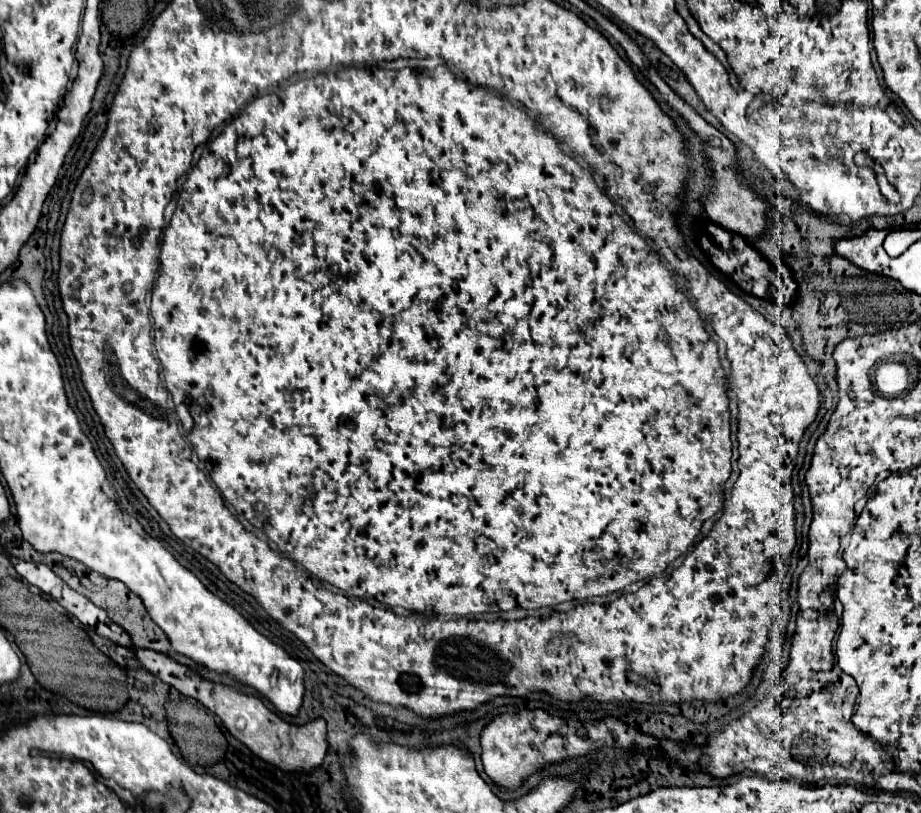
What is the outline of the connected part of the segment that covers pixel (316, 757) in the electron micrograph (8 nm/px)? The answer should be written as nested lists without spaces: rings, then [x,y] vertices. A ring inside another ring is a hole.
[[[174,679],[174,681],[184,681],[182,685],[170,685],[178,689],[182,695],[198,699],[206,709],[216,713],[222,723],[228,727],[228,731],[240,739],[252,753],[256,753],[260,759],[280,767],[282,771],[312,771],[318,767],[326,755],[328,741],[326,741],[326,723],[322,719],[316,719],[312,723],[306,723],[302,727],[286,723],[280,719],[276,713],[272,713],[260,697],[246,695],[242,691],[236,691],[234,687],[228,685],[218,685],[208,679]],[[244,719],[246,727],[238,729],[236,721]]]

